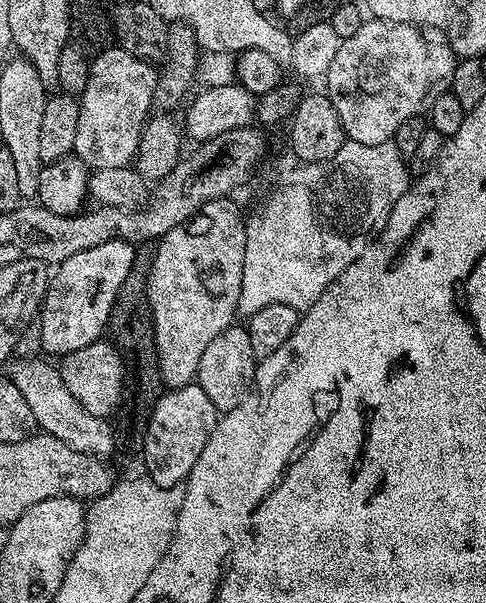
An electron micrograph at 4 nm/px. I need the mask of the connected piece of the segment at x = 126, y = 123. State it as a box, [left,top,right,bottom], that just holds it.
[73,47,157,170]

